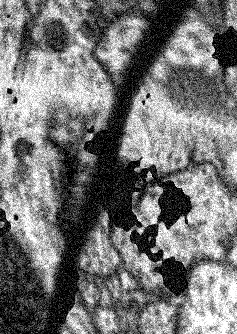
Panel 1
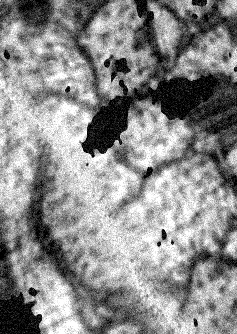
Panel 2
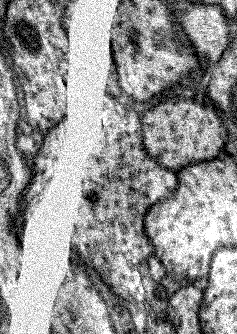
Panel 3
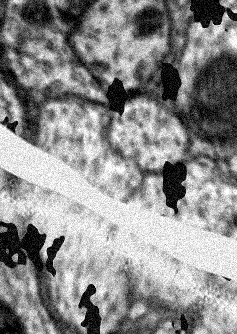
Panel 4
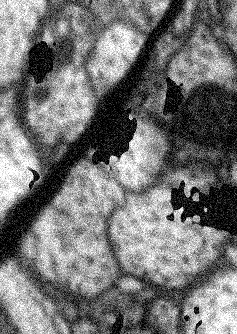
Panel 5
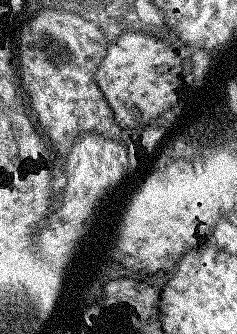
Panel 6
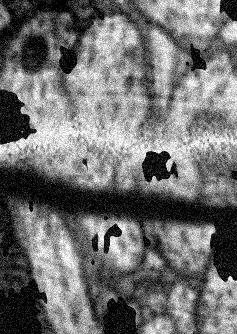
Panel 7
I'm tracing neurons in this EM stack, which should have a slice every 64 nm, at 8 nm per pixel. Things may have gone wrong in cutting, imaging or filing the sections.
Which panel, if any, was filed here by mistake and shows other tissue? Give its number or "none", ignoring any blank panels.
none

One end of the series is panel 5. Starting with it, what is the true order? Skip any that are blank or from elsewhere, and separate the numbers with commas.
5, 4, 6, 7, 2, 1, 3

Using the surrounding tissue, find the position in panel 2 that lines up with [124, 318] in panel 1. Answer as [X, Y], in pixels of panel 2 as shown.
[154, 326]

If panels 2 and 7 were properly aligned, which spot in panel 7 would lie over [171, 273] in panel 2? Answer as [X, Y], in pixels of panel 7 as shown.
[188, 260]

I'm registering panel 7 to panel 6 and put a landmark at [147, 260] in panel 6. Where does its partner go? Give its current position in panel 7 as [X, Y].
[187, 260]

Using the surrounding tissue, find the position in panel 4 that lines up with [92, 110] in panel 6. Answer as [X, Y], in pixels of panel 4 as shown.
[72, 72]

